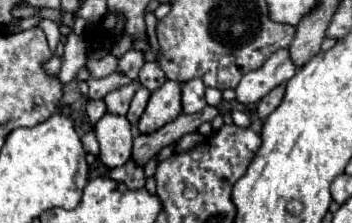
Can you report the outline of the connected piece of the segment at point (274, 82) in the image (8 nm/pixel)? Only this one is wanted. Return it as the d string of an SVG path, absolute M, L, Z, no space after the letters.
M279 49L265 61L265 65L261 69L257 69L255 73L243 75L243 79L235 87L235 99L243 105L257 103L273 87L289 81L295 75L295 71L297 71L297 67L291 61L289 49Z

